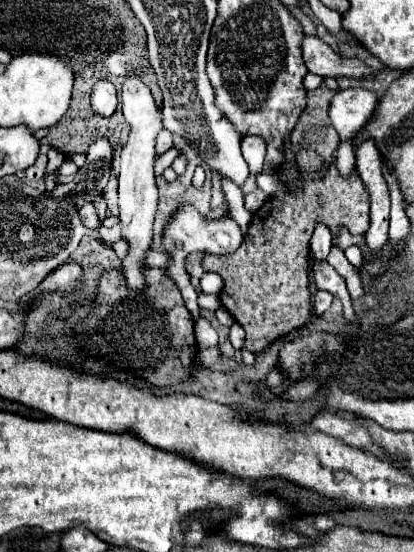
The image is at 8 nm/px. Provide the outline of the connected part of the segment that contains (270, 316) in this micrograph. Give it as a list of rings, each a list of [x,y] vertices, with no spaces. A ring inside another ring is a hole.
[[[330,167],[320,181],[306,181],[302,189],[288,189],[280,191],[276,197],[268,199],[264,207],[254,213],[248,241],[238,247],[236,253],[230,255],[204,255],[204,269],[214,271],[224,279],[222,289],[222,305],[234,315],[234,319],[244,327],[246,331],[246,343],[244,347],[250,353],[264,351],[270,343],[276,339],[288,335],[294,329],[300,329],[312,321],[312,307],[304,307],[304,303],[310,305],[310,291],[308,291],[308,247],[310,247],[310,235],[314,231],[316,221],[324,221],[332,235],[338,233],[340,227],[348,227],[354,233],[366,233],[370,227],[370,215],[368,215],[368,191],[362,185],[362,179],[354,175],[352,179],[342,179],[338,175],[336,167]]]

